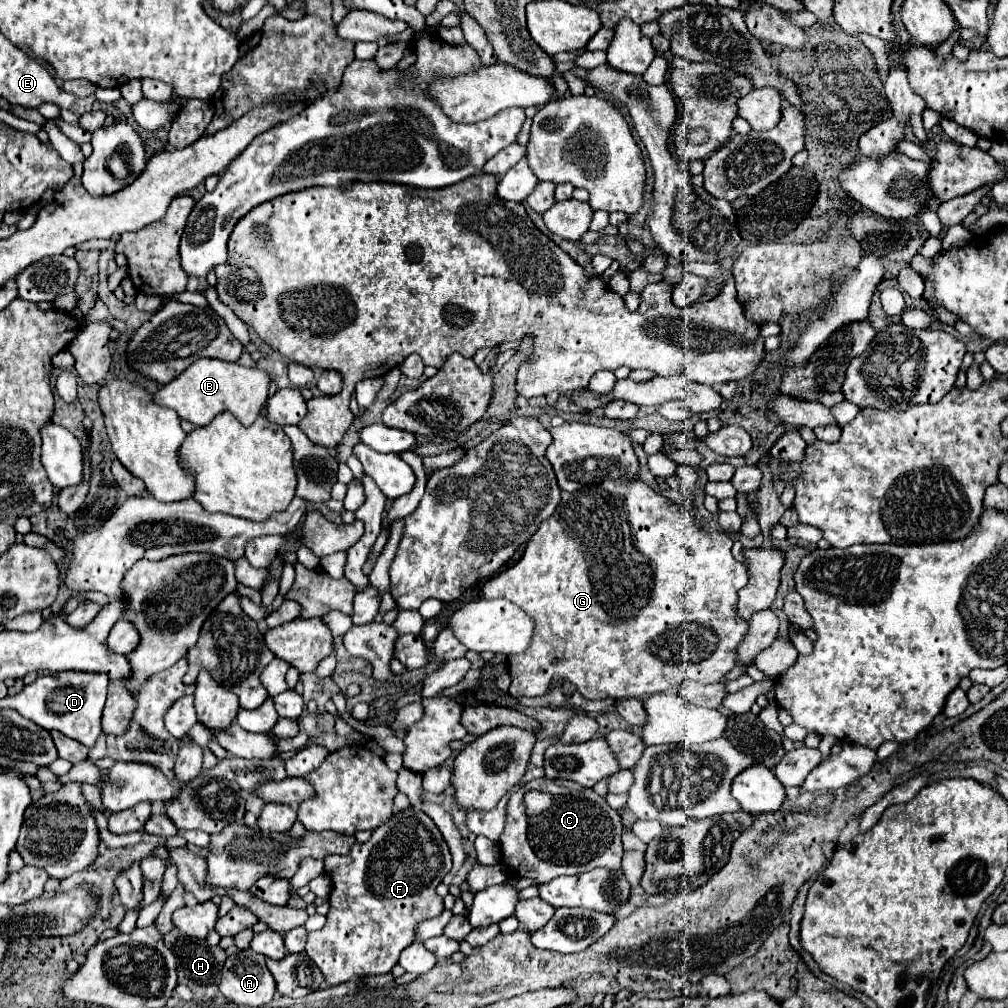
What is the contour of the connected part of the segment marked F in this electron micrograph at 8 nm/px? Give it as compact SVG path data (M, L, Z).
M418 808L396 812L386 824L378 826L372 832L370 840L364 846L352 846L346 856L336 854L324 858L324 870L332 880L332 892L328 896L330 912L322 930L308 932L306 954L320 968L326 982L330 986L338 986L352 978L388 974L396 966L400 952L412 944L414 926L422 920L442 914L444 904L442 898L436 896L436 886L444 880L450 868L450 852L440 830L432 818Z

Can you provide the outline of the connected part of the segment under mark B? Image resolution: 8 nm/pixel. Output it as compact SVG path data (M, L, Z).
M200 358L194 364L190 364L180 376L176 376L172 382L162 386L152 400L160 406L168 406L176 410L176 414L182 420L192 422L196 428L208 426L214 420L214 416L222 412L230 412L232 416L238 418L242 426L250 426L266 406L268 384L270 384L270 376L264 370L246 368L236 362L230 364L224 360Z

